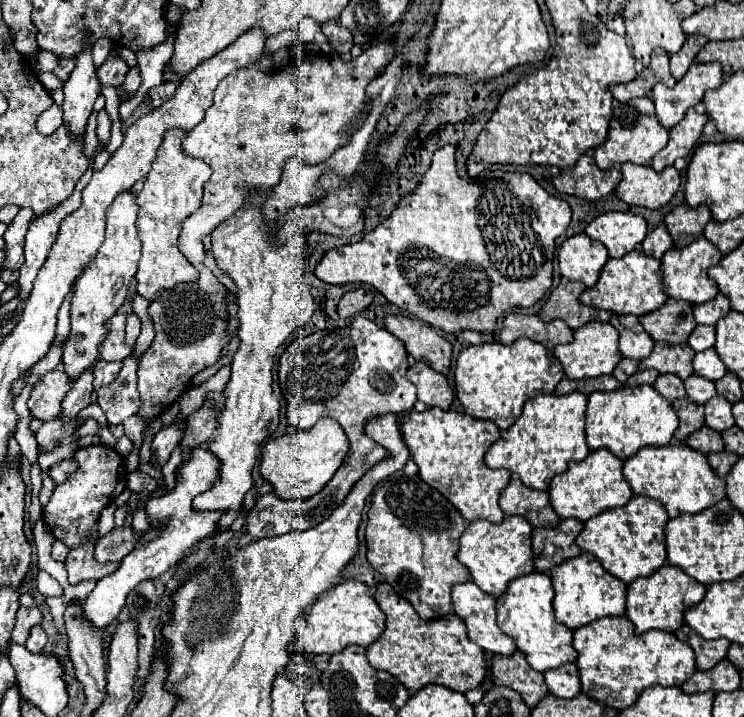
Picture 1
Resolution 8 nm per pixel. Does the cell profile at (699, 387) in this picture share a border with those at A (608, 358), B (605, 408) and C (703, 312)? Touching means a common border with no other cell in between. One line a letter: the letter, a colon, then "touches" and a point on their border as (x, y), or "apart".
A: apart
B: apart
C: apart

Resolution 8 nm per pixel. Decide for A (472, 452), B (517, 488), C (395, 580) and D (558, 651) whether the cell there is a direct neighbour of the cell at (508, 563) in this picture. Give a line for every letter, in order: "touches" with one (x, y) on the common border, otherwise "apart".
A: touches (488, 520)
B: touches (521, 516)
C: touches (457, 551)
D: touches (512, 580)

